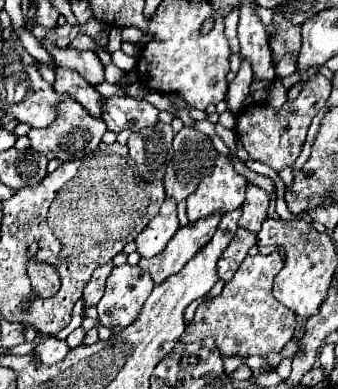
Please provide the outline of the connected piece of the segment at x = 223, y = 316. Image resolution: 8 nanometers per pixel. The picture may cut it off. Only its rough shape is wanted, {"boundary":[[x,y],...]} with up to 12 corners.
{"boundary":[[247,256],[181,342],[267,356],[297,316],[271,294],[283,258]]}

